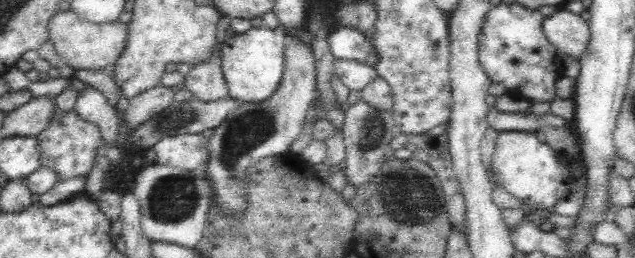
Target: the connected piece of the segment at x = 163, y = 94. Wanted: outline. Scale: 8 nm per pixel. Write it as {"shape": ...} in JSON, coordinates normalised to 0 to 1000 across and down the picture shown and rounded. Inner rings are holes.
{"shape":[[[255,326],[238,345],[231,345],[219,372],[209,376],[202,399],[203,415],[197,430],[197,473],[205,508],[241,442],[250,438],[276,395],[277,345],[265,341]]]}

